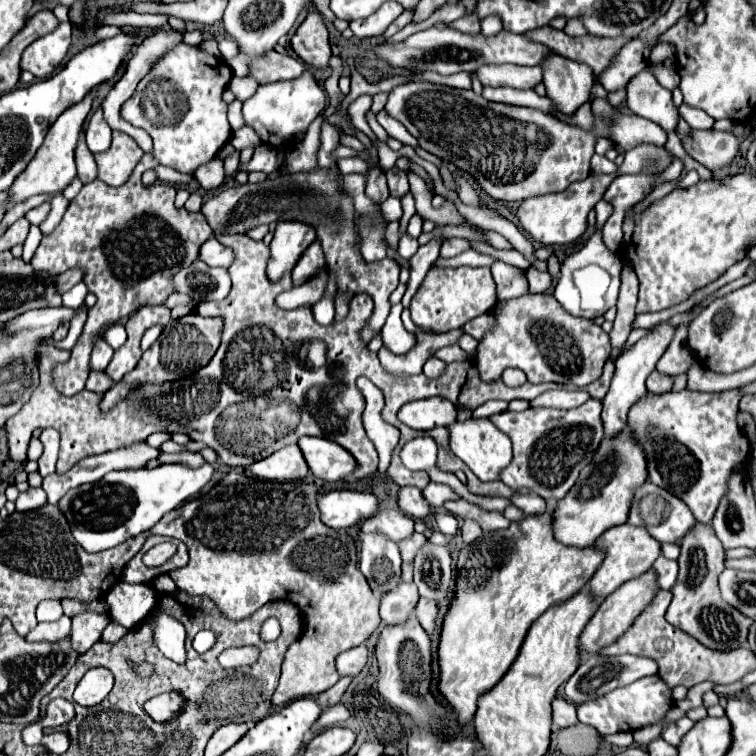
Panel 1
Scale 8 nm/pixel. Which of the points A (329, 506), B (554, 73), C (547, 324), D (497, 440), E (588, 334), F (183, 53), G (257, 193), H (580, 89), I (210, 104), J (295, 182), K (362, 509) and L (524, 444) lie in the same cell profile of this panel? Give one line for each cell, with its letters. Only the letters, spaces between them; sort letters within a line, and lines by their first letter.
A K
B H
C E
D
F I
G J
L

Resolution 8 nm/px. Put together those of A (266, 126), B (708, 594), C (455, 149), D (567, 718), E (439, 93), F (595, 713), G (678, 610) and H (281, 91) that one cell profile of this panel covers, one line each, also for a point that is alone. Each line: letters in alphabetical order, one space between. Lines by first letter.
A H
B G
C E
D
F

